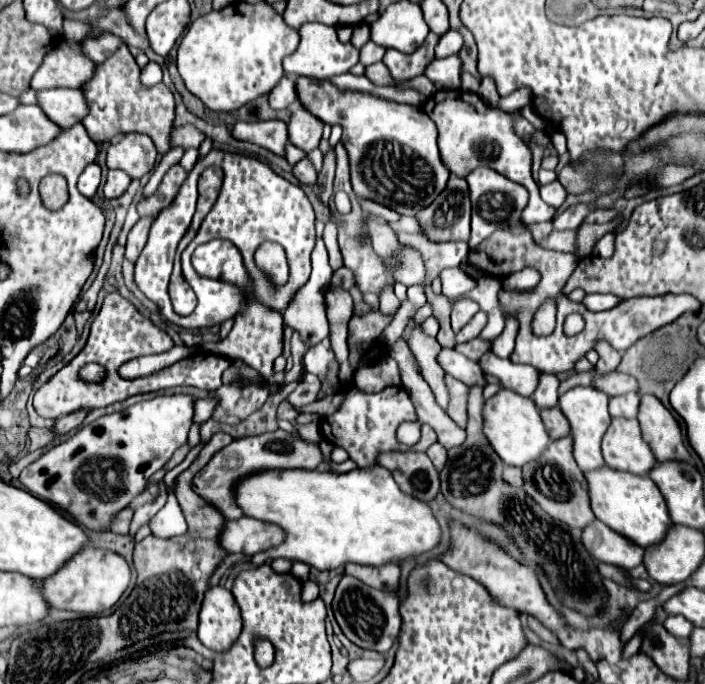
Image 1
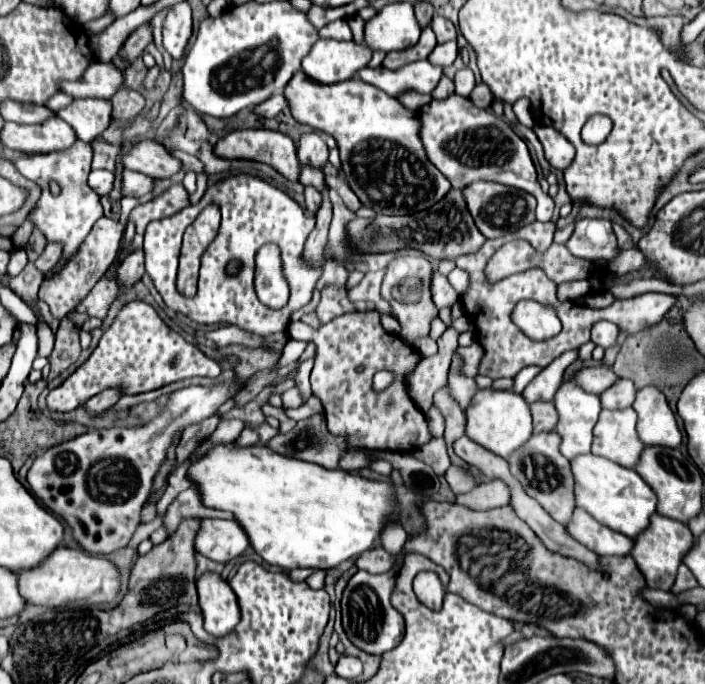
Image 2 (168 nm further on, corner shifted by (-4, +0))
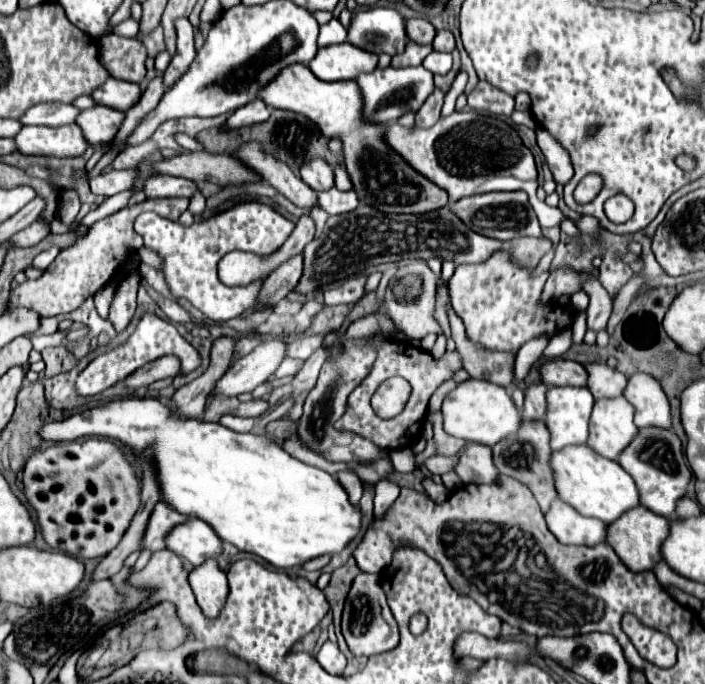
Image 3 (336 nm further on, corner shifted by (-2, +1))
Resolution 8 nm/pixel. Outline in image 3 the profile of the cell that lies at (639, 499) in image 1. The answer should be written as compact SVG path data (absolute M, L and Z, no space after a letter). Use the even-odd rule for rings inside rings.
M570 446L562 448L558 452L552 452L550 466L554 472L554 486L558 492L558 498L566 504L570 504L574 510L578 510L582 516L598 518L606 524L612 524L618 520L626 510L638 506L638 490L630 474L614 462L606 460L604 456L596 454L590 446Z

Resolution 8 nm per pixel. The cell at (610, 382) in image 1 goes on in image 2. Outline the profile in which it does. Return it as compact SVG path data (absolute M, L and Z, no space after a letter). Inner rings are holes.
M584 367L576 373L576 383L588 391L588 393L604 393L604 389L610 389L620 377L606 367Z

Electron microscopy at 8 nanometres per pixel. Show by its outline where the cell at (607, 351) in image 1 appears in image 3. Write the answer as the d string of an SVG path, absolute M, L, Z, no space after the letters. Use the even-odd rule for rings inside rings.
M582 272L582 290L588 294L588 328L602 330L608 324L608 318L612 314L612 298L602 288L600 280L588 272Z

